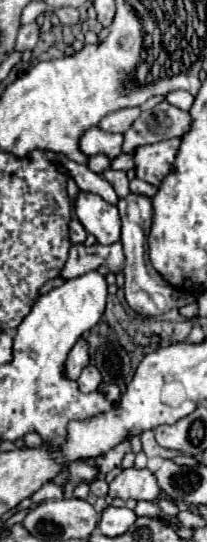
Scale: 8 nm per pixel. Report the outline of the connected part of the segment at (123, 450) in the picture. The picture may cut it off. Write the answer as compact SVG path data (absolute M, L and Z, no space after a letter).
M124 438L124 440L122 440L118 446L114 446L112 450L108 450L108 452L96 456L96 458L84 458L82 462L84 462L84 464L90 464L90 466L96 466L100 474L108 474L112 468L116 468L116 466L122 462L124 454L128 454L128 452L130 452L130 438Z

